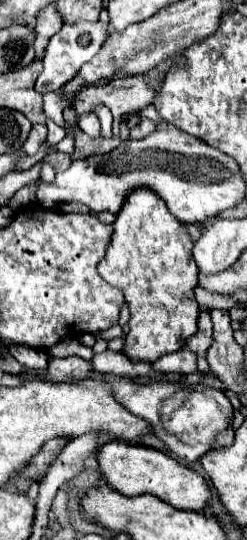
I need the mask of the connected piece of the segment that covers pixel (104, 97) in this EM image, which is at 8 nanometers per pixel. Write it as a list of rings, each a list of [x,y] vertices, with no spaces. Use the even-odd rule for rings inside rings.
[[[126,78],[126,80],[112,80],[108,86],[88,86],[82,90],[76,100],[74,108],[80,114],[90,112],[96,104],[106,104],[112,110],[113,135],[119,137],[120,117],[126,112],[140,110],[152,104],[156,92],[152,92],[142,78]]]

